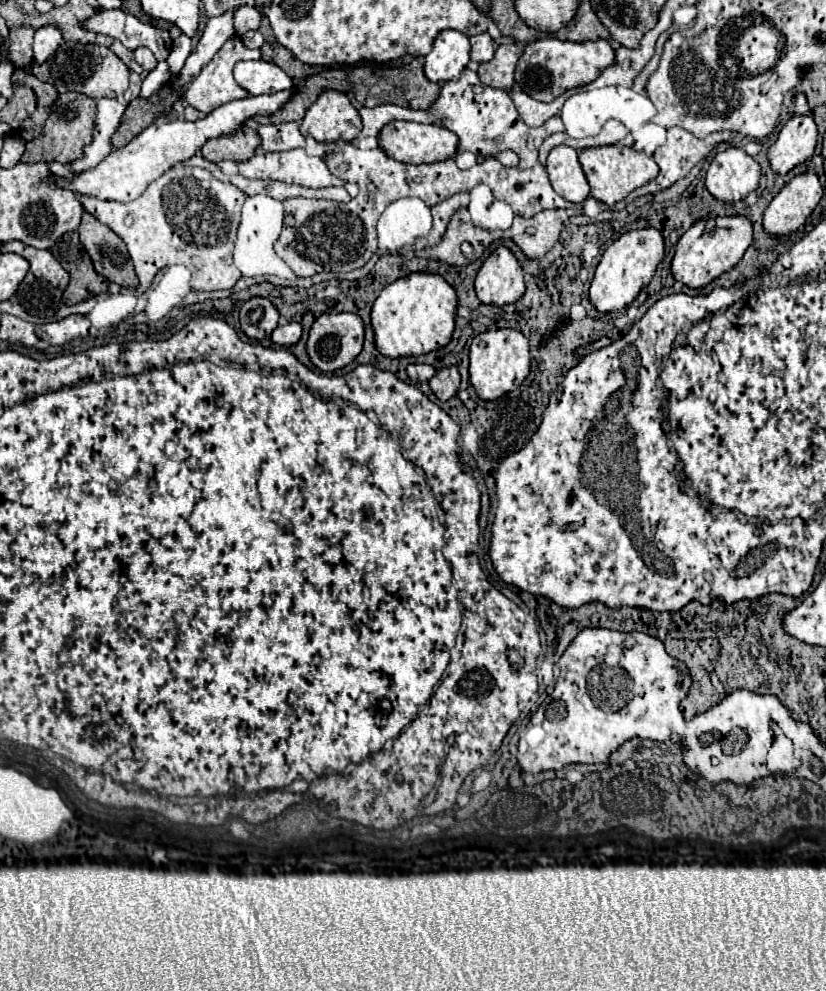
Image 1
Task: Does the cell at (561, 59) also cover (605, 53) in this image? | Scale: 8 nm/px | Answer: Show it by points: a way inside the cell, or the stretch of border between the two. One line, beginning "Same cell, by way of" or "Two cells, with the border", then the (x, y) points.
Same cell, by way of (569, 59), (589, 55), (605, 55)

